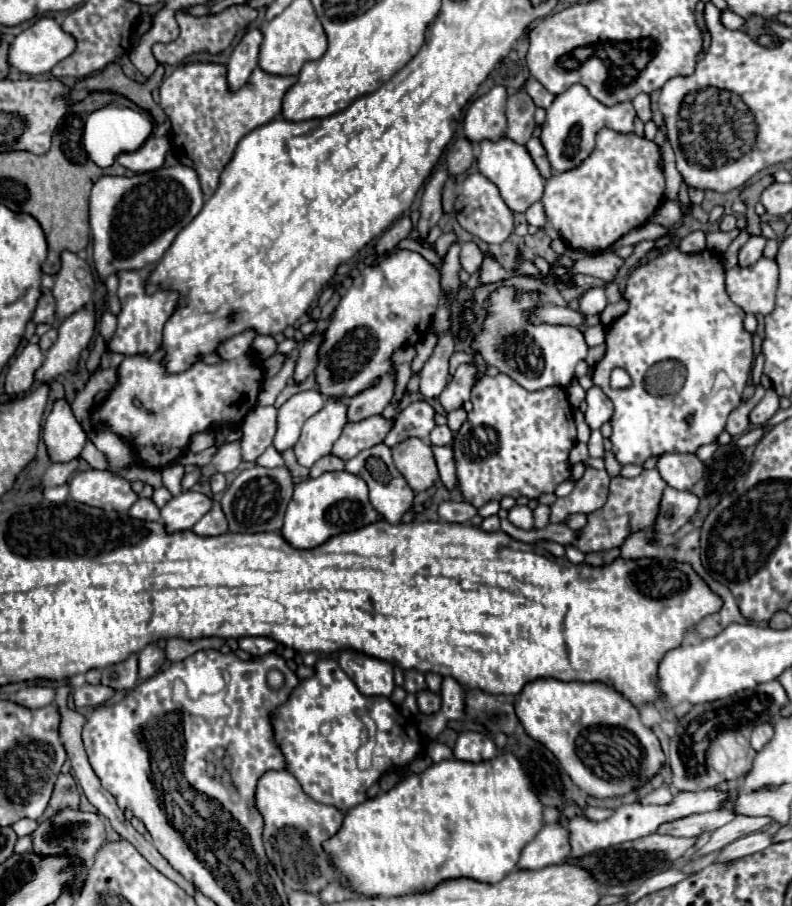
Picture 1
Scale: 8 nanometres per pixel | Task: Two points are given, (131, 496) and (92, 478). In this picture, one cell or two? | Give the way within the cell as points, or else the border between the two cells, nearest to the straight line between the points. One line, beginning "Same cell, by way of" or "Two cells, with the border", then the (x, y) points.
Same cell, by way of (129, 498), (113, 495), (110, 486)

